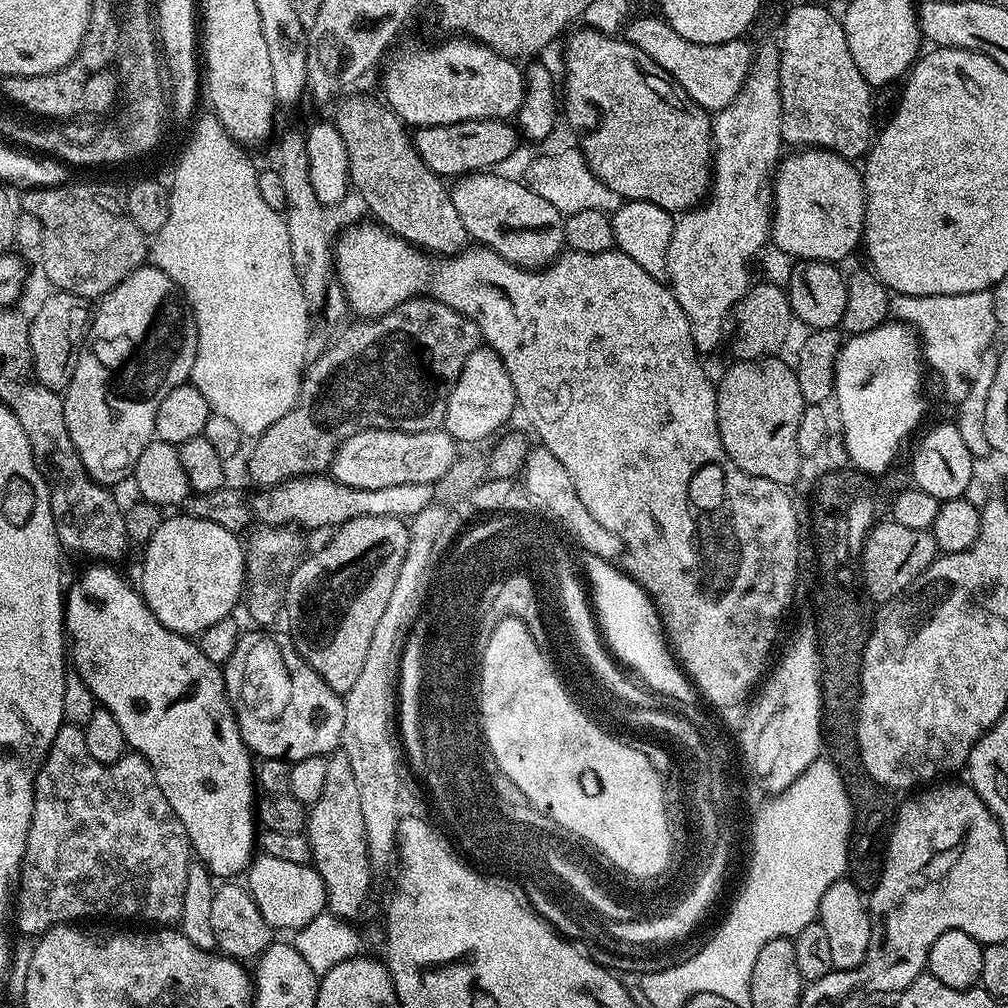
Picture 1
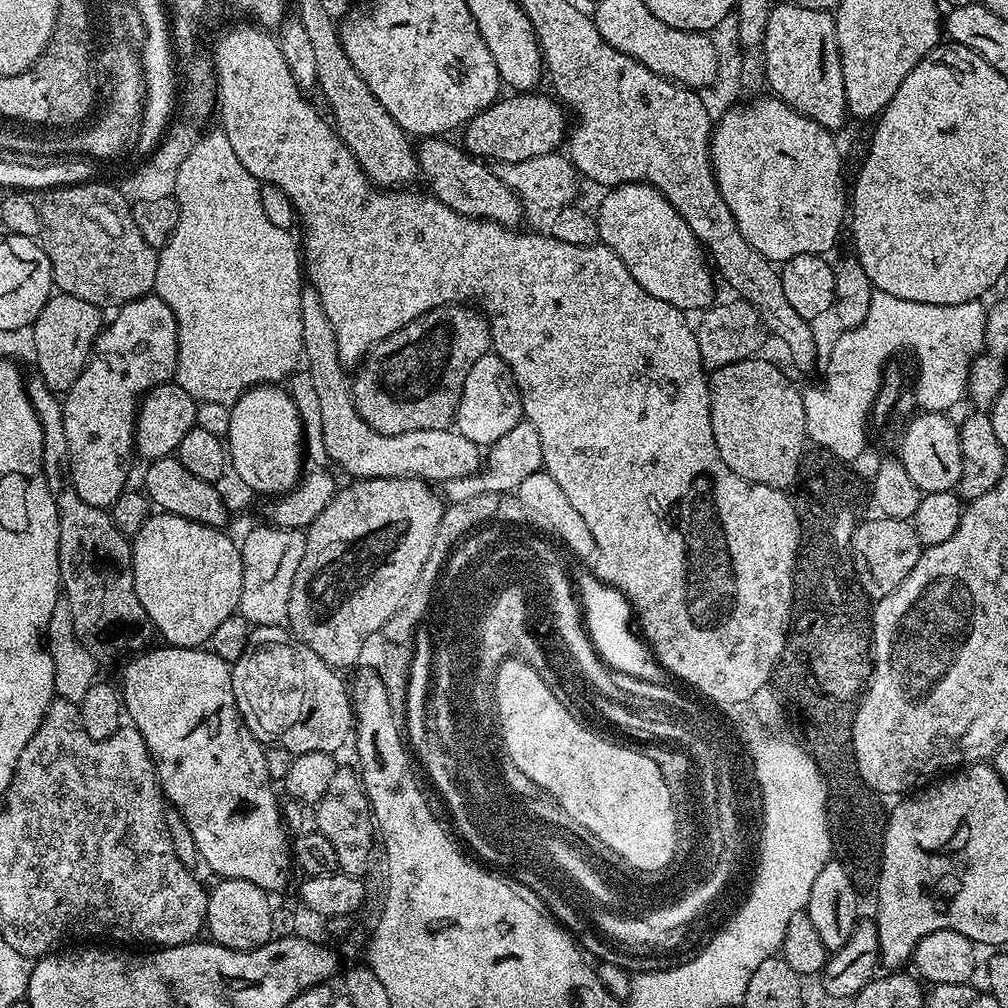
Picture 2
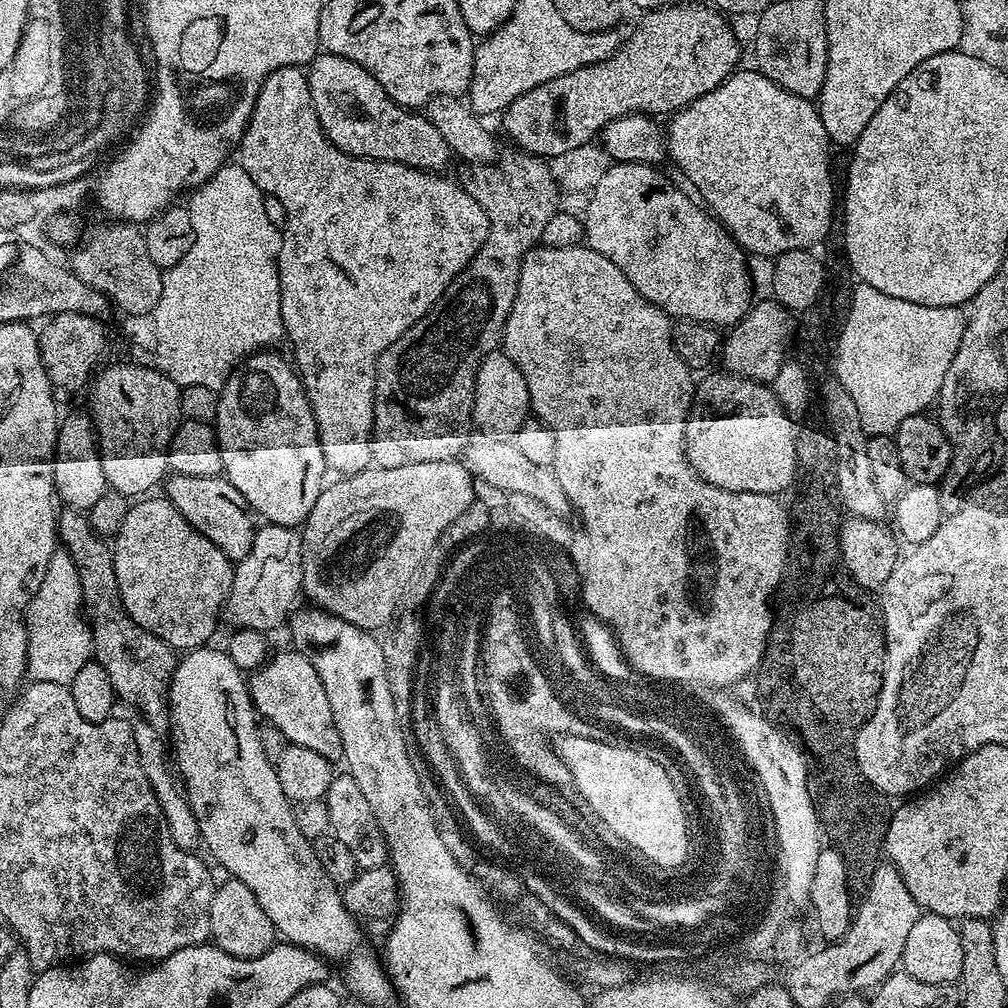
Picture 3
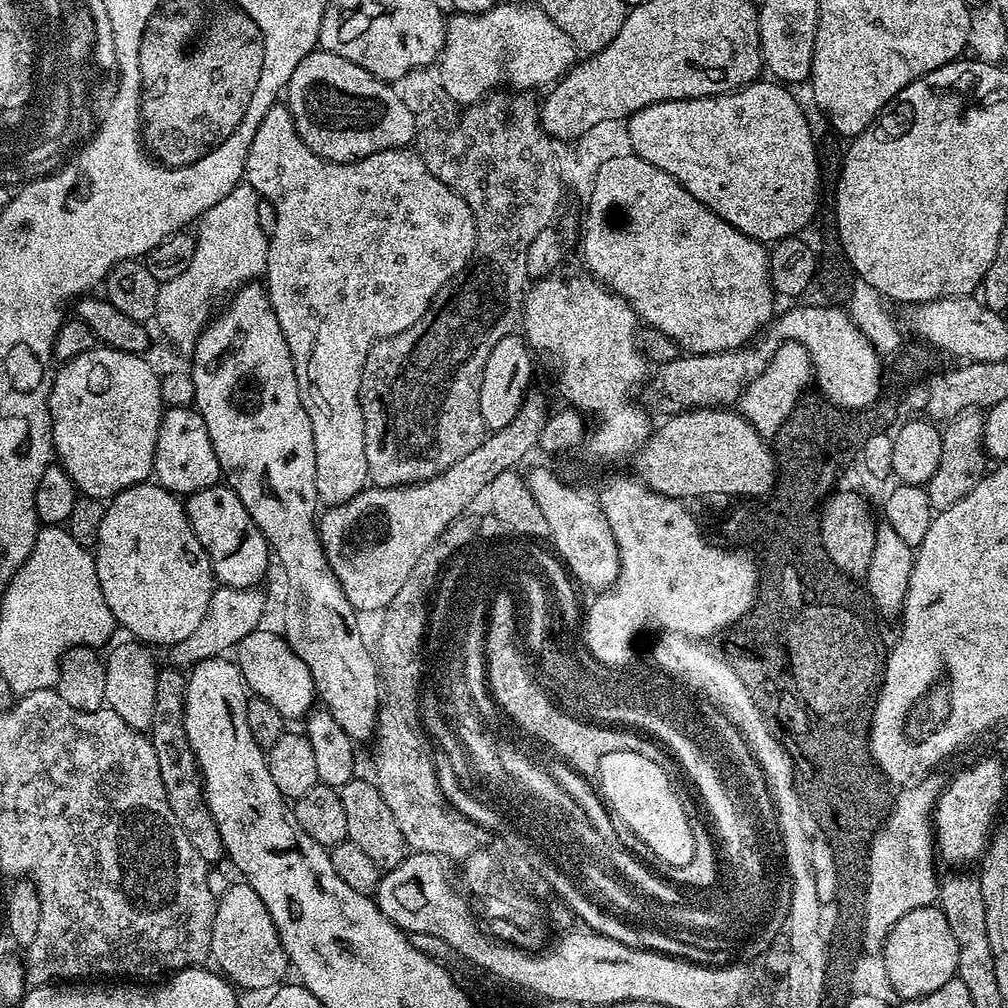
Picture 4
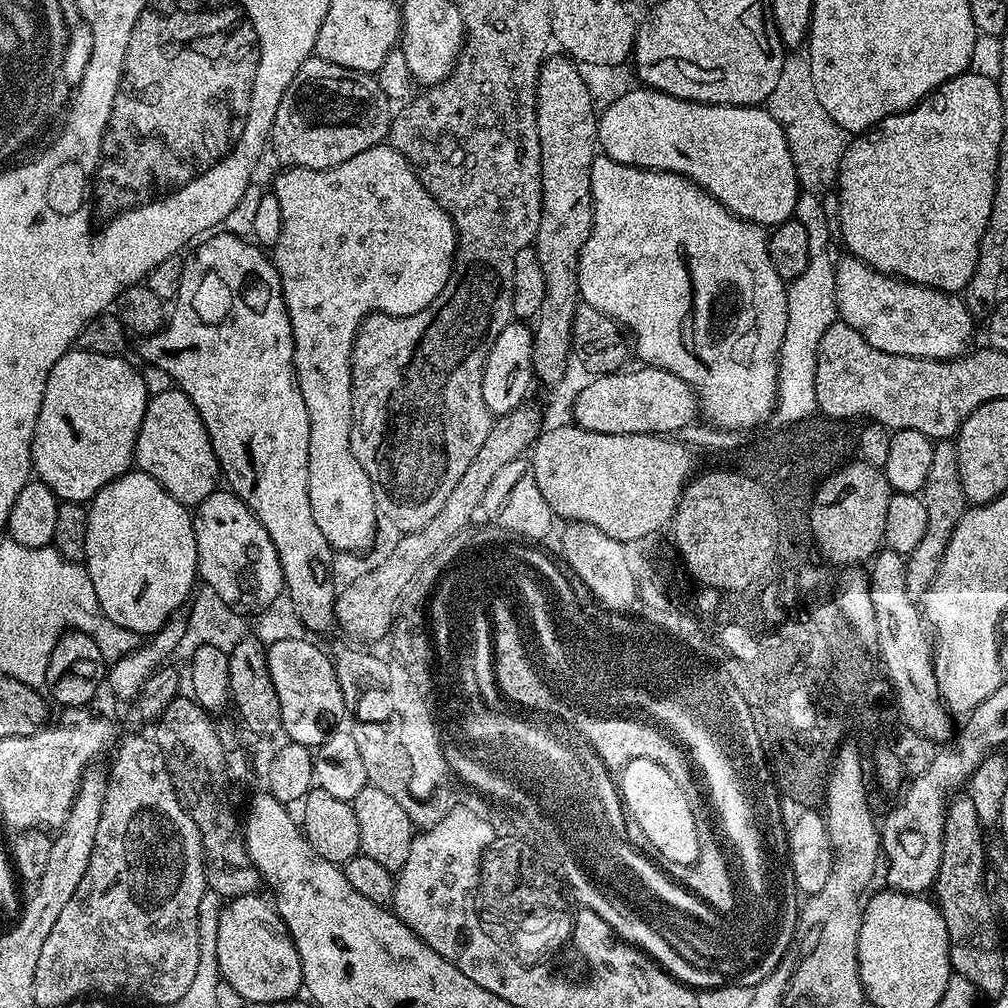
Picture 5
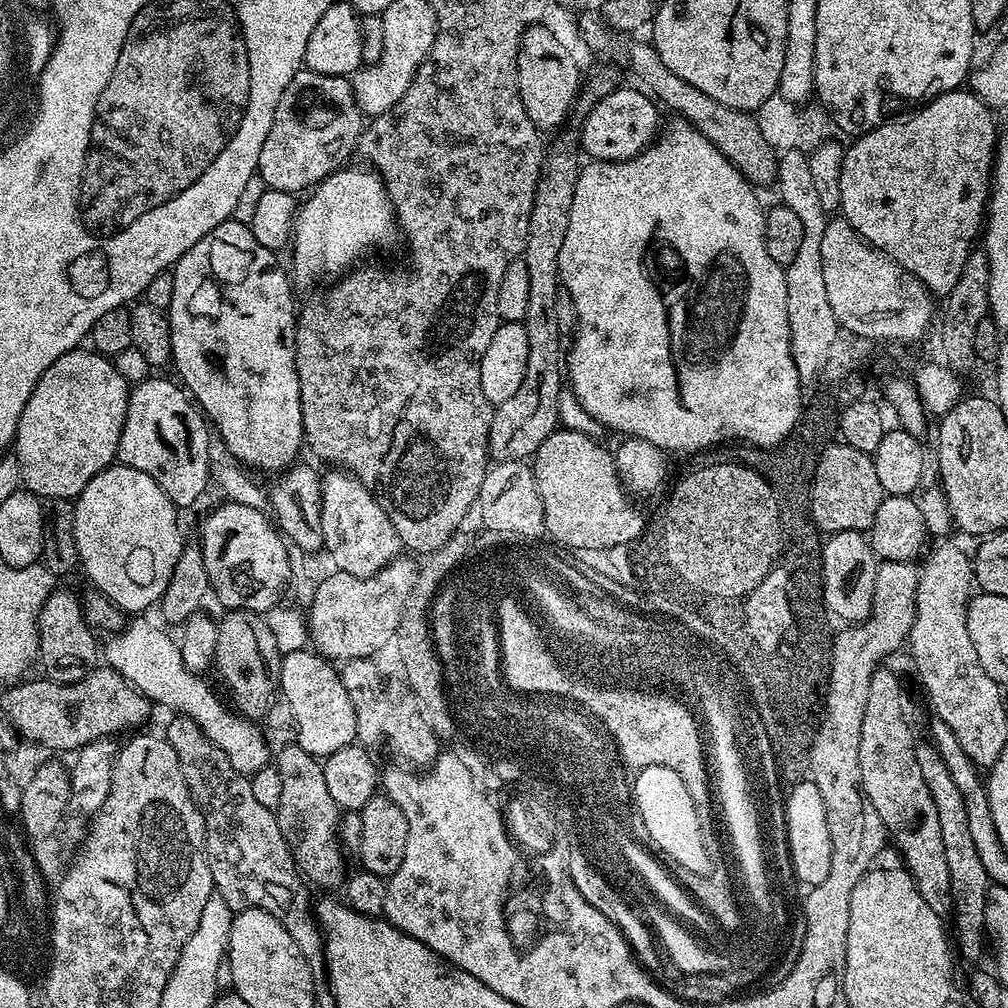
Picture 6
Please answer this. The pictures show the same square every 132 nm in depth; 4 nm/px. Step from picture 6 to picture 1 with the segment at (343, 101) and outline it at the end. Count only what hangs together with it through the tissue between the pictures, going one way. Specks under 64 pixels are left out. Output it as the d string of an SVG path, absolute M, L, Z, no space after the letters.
M495 171L469 172L467 176L459 177L451 185L450 191L453 204L469 237L477 245L494 250L506 262L517 264L519 268L539 270L547 268L557 256L565 251L564 222L565 217L546 198L534 194L527 183L511 180L508 176L495 176Z

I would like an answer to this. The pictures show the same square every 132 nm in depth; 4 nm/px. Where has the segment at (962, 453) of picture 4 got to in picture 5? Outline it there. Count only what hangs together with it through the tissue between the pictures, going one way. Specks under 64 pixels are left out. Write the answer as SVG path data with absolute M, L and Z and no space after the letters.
M951 439L937 440L932 445L934 458L930 461L930 474L926 474L926 482L922 489L922 499L926 506L926 534L918 541L918 546L907 553L906 590L913 598L923 597L934 582L938 566L942 562L942 554L946 552L948 539L956 523L960 521L966 507L966 497L962 490L962 478L958 474L958 454L955 443Z

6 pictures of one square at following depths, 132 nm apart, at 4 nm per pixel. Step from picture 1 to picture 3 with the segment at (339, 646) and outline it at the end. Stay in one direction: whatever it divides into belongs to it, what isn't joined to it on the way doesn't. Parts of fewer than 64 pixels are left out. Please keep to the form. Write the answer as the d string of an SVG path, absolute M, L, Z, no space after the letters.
M459 459L414 462L410 466L393 468L369 466L353 476L336 478L333 484L331 481L318 494L314 510L310 510L302 525L303 595L308 595L313 605L354 626L381 624L392 612L397 592L404 587L409 573L436 539L437 532L446 530L466 506L474 503L472 483L472 473Z

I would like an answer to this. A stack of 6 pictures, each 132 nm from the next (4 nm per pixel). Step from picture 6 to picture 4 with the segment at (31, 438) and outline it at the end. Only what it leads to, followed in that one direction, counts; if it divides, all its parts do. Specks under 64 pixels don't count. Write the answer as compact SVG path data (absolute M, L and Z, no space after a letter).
M97 346L86 350L86 354L78 354L78 358L63 361L59 365L60 373L57 376L55 373L51 377L48 405L50 406L50 418L52 419L52 450L60 467L66 470L66 474L74 482L77 493L107 502L122 490L126 490L135 484L145 483L153 475L154 446L158 440L158 426L164 417L166 405L160 389L160 376L143 360L144 358L143 355L134 352L124 352L121 348Z

